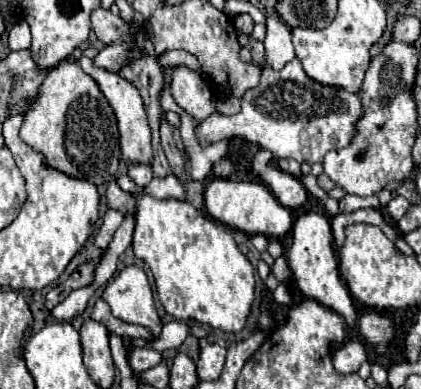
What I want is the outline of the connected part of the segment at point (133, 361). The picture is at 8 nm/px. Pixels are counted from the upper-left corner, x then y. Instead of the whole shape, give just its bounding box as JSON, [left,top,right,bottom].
[129,348,161,372]

